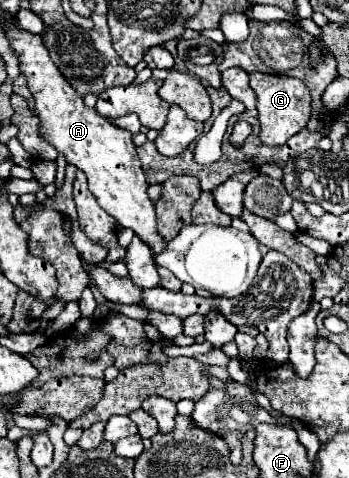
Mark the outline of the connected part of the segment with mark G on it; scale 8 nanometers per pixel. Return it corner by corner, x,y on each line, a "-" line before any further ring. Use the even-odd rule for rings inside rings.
251,74
249,76
249,86
253,88
257,96
257,112
259,112
259,124
261,132
259,138
267,146
279,146
285,144
293,134
301,132
311,116
311,94
309,88
297,80
297,78
287,78
287,76
273,76
273,74

